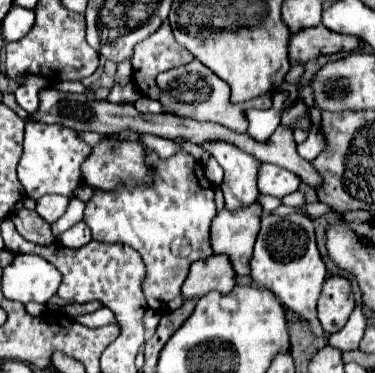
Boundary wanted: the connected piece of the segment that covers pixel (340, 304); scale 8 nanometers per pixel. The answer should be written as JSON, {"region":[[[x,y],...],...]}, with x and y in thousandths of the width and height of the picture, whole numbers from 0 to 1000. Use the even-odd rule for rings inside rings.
{"region":[[[883,740],[867,751],[856,799],[845,815],[851,863],[872,895],[904,890],[947,826],[947,799],[936,794],[936,756],[920,740]]]}

